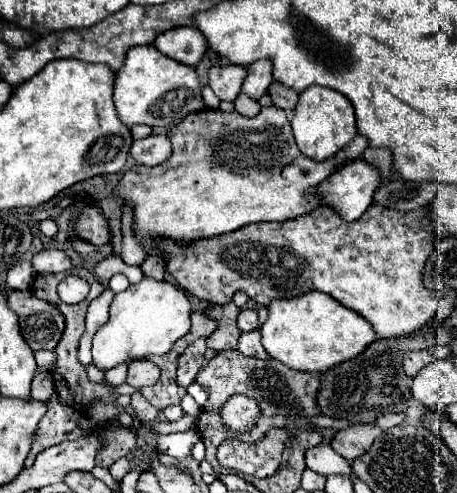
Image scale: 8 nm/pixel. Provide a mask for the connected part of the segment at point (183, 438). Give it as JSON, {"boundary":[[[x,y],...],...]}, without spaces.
{"boundary":[[[195,428],[179,434],[169,434],[169,436],[159,436],[159,448],[165,450],[173,458],[183,458],[191,454],[193,442],[199,440],[199,432]]]}

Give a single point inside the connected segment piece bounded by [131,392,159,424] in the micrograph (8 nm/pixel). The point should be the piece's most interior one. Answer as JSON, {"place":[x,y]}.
{"place":[146,413]}

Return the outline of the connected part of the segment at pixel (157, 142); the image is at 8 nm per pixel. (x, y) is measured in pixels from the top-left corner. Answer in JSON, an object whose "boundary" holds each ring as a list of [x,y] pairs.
{"boundary":[[[147,136],[143,140],[135,140],[129,152],[137,164],[157,166],[171,156],[171,142],[167,136]]]}

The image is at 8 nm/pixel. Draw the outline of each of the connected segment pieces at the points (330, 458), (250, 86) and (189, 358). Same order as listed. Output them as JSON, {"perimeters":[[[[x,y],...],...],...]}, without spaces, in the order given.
{"perimeters":[[[[317,444],[313,448],[309,448],[305,452],[305,462],[307,468],[321,474],[321,476],[329,476],[329,474],[349,474],[353,476],[349,462],[339,456],[339,452],[335,452],[329,444]]],[[[257,60],[257,62],[253,62],[253,64],[247,68],[247,78],[245,78],[241,90],[243,90],[249,98],[259,100],[259,98],[267,92],[269,84],[273,82],[271,70],[273,70],[273,66],[269,64],[269,60],[261,60],[261,62]]],[[[195,340],[181,356],[179,356],[179,366],[177,366],[177,384],[187,388],[189,384],[195,382],[197,372],[203,368],[205,364],[205,340]]]]}

